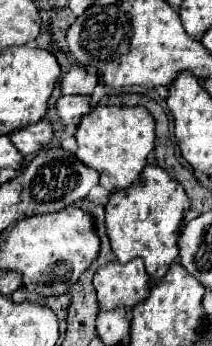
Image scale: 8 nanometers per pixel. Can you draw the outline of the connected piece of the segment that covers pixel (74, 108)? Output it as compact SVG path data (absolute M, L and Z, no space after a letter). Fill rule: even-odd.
M63 95L57 101L57 113L65 125L79 125L79 119L91 111L91 99L85 95Z

